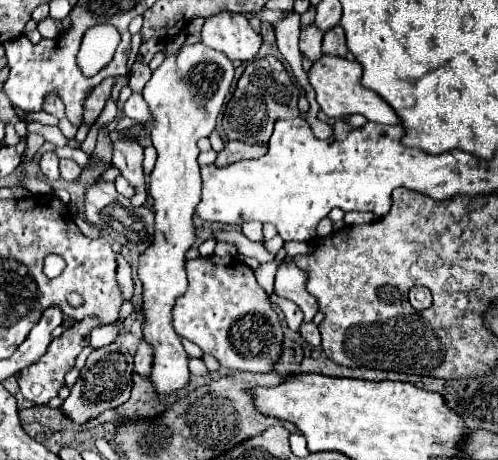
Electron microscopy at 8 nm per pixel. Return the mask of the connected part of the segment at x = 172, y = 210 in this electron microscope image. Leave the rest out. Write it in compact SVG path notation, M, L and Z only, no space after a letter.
M195 43L195 45L183 45L175 55L165 57L163 65L153 71L149 83L143 89L143 97L153 113L153 127L151 127L151 139L153 139L153 147L157 149L159 157L155 163L155 169L151 173L151 181L149 181L149 193L153 197L153 209L155 209L155 239L151 243L151 247L141 253L139 257L139 279L143 283L143 313L145 313L145 321L143 321L143 337L155 347L155 361L153 361L153 369L151 369L151 381L157 389L157 393L161 395L169 395L175 389L181 389L187 385L189 381L189 367L187 367L187 353L181 345L179 335L173 331L171 325L171 307L175 305L175 299L179 295L185 293L187 289L187 277L185 277L185 251L193 245L195 241L195 225L193 225L193 213L195 207L201 199L201 175L199 175L199 163L197 163L197 155L199 155L199 147L197 141L201 137L207 137L217 123L217 115L221 111L221 105L229 93L229 87L233 83L233 75L235 75L235 67L231 63L231 59L227 59L221 51L209 49L203 43Z

